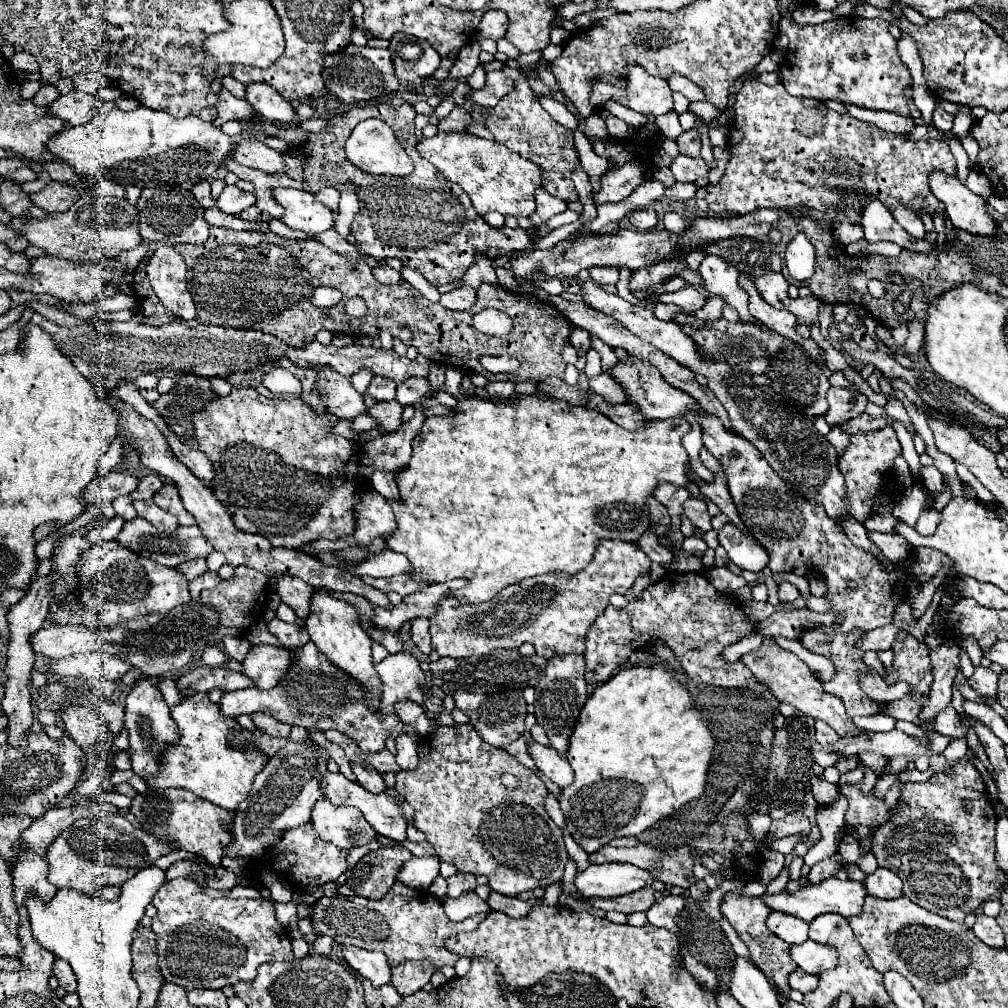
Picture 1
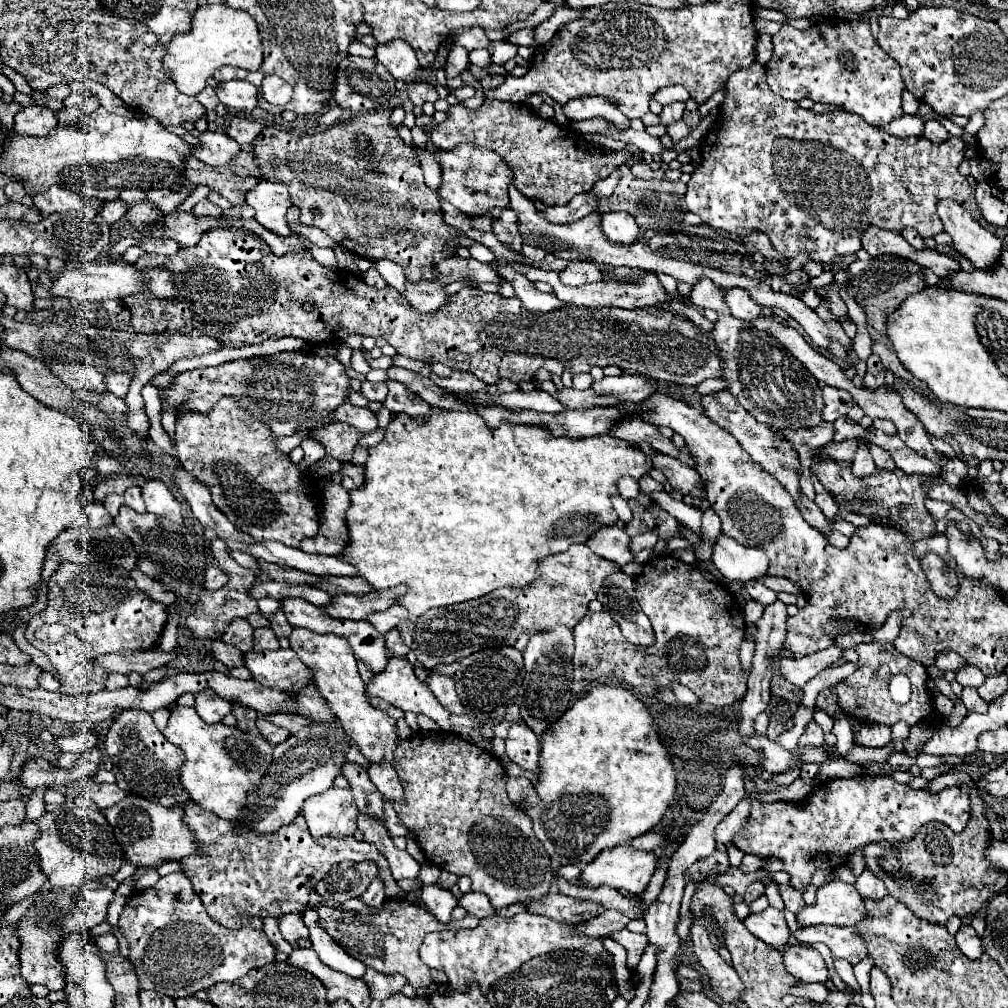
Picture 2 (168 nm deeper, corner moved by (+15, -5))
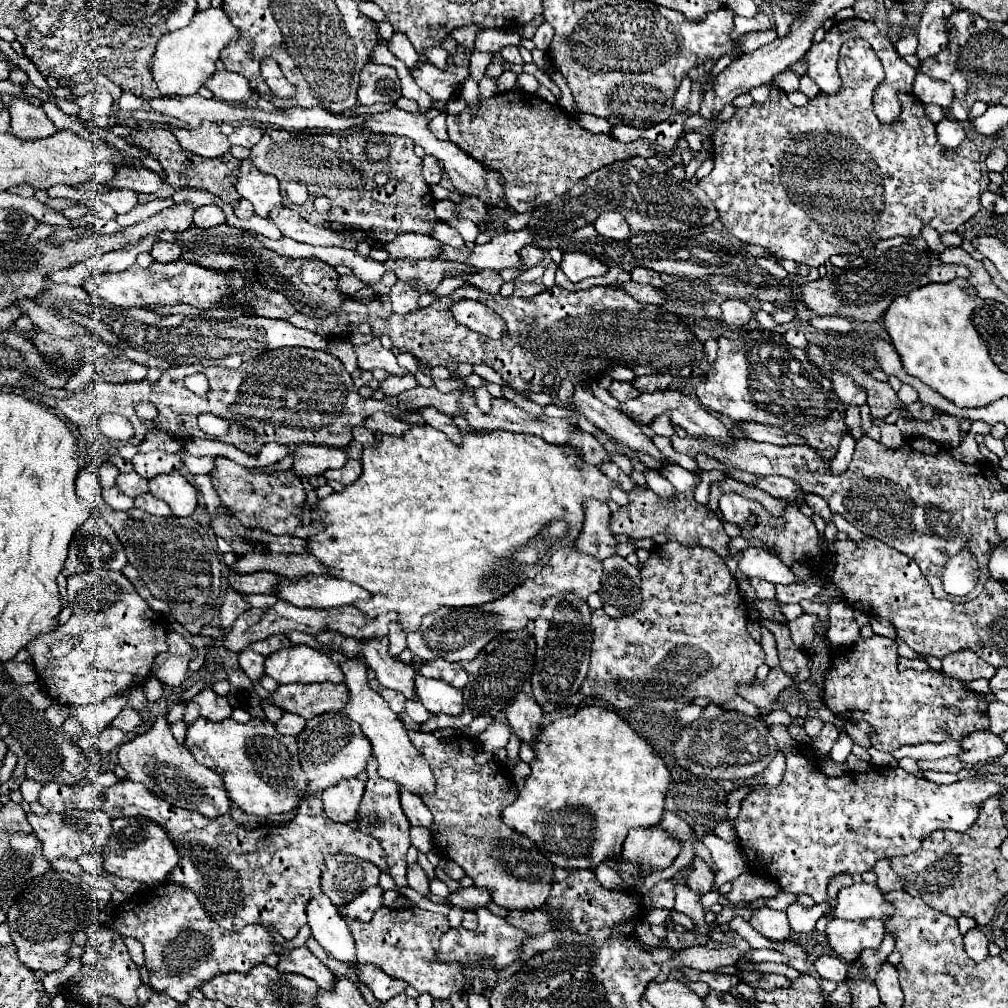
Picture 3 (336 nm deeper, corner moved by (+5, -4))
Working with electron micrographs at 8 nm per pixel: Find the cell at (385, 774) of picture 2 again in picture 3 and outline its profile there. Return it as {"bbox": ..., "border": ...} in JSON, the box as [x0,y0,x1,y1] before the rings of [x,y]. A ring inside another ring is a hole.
{"bbox":[401,788,433,826],"border":[[[401,788],[401,806],[403,812],[407,816],[407,820],[411,822],[411,826],[431,826],[433,816],[431,810],[423,804],[423,800],[411,792],[407,792],[405,788]]]}

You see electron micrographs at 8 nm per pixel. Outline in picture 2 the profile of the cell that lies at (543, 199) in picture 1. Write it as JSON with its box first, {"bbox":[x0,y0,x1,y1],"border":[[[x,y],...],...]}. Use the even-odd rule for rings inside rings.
{"bbox":[491,209,523,253],"border":[[[511,209],[501,211],[499,217],[493,217],[491,227],[493,227],[493,235],[495,235],[501,243],[509,245],[509,247],[511,247],[513,251],[517,251],[517,253],[521,251],[523,241],[521,241],[519,229],[517,229],[517,215],[515,215],[515,211],[511,211]]]}

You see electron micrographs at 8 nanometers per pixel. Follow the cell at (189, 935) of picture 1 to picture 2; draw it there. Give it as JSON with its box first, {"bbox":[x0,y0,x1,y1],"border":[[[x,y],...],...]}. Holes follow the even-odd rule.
{"bbox":[119,873,275,999],"border":[[[171,873],[159,879],[155,887],[127,899],[119,915],[119,931],[129,943],[129,961],[133,961],[139,987],[171,999],[191,997],[213,983],[239,981],[247,971],[273,963],[275,955],[269,939],[255,931],[249,919],[237,931],[229,931],[211,919],[183,873]]]}

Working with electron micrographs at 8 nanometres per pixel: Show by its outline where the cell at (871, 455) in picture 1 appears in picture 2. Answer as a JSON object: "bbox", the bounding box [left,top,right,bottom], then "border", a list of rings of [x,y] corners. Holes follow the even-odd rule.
{"bbox":[825,439,859,467],"border":[[[849,439],[849,441],[843,441],[843,443],[829,443],[825,447],[825,451],[833,457],[833,461],[837,461],[841,467],[849,467],[851,465],[851,459],[857,451],[857,445],[859,441],[857,439]]]}

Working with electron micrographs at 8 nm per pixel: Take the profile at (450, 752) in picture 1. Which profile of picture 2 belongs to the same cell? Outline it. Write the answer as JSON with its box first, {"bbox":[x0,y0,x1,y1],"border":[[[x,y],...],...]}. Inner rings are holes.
{"bbox":[395,733,555,909],"border":[[[449,733],[413,735],[399,741],[395,771],[405,789],[405,803],[395,805],[395,811],[403,825],[417,837],[429,863],[459,877],[467,875],[471,889],[485,893],[495,909],[539,899],[549,891],[549,883],[555,877],[551,859],[537,841],[529,817],[509,801],[505,791],[507,773],[495,755]]]}

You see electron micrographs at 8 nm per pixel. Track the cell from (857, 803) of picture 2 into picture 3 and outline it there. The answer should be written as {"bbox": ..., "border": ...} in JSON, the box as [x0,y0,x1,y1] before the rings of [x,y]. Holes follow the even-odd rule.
{"bbox":[733,726,1007,902],"border":[[[769,726],[769,734],[775,738],[777,748],[787,756],[787,770],[779,786],[757,786],[741,802],[741,812],[733,820],[739,844],[747,854],[751,870],[769,876],[779,882],[783,892],[809,894],[815,902],[827,900],[827,884],[837,874],[855,874],[873,870],[879,858],[903,856],[917,852],[933,830],[951,828],[957,832],[967,832],[979,816],[979,804],[991,796],[999,796],[1007,788],[999,782],[987,778],[959,780],[947,786],[939,786],[917,778],[903,768],[873,768],[863,774],[847,772],[839,778],[825,776],[817,766],[807,762],[803,748],[787,734],[785,726]]]}

